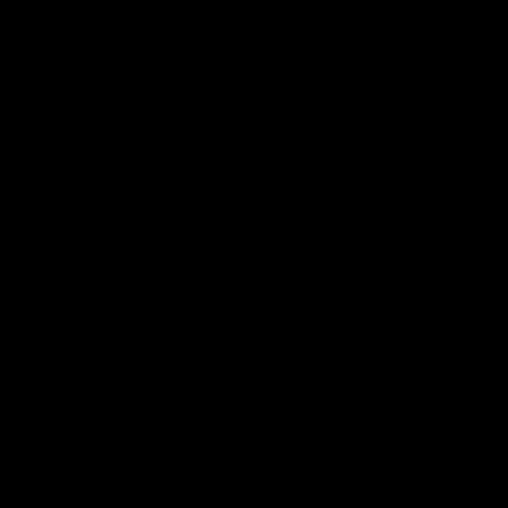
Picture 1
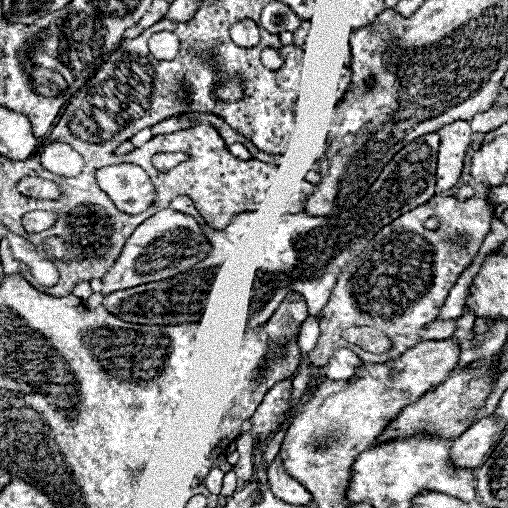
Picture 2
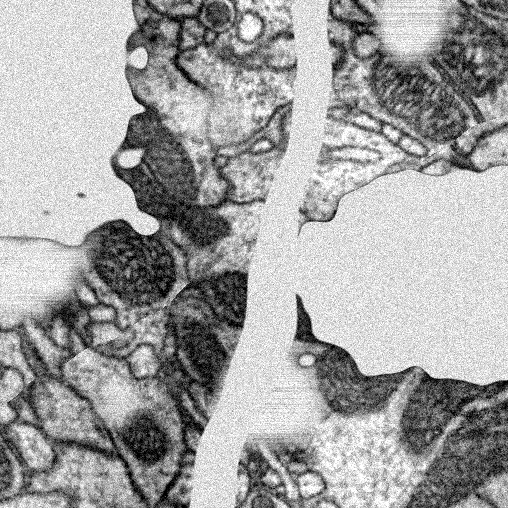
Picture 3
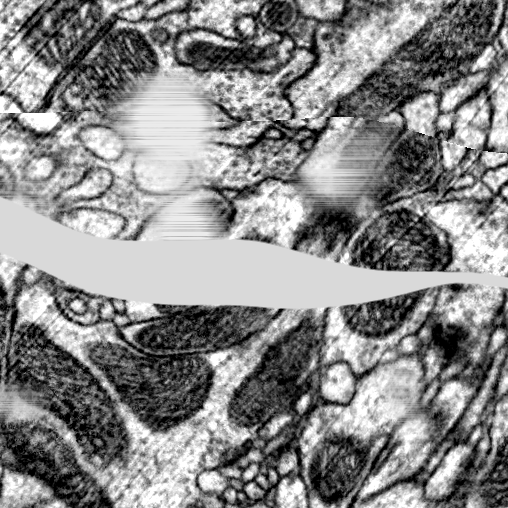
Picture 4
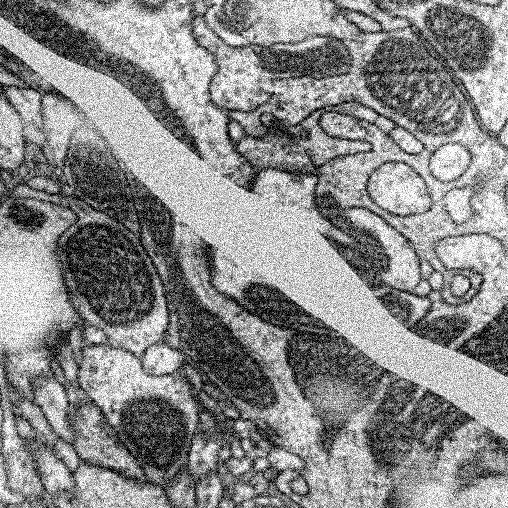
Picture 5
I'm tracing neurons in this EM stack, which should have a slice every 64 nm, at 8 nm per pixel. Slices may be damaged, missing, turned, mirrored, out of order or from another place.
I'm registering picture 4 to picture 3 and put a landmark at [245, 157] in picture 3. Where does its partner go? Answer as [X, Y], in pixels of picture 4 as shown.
[291, 140]

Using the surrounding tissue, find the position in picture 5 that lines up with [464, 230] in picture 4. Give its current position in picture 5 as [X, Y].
[38, 235]

